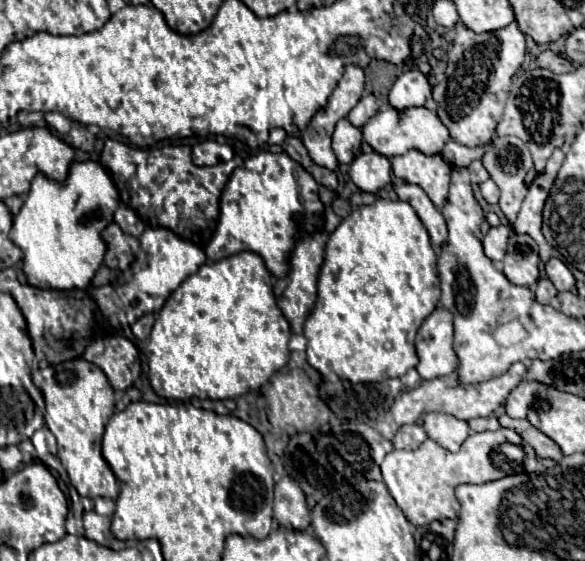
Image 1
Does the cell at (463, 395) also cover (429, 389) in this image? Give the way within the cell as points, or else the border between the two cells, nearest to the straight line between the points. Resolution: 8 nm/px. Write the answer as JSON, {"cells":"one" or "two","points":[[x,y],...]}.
{"cells":"one","points":[[446,396]]}

